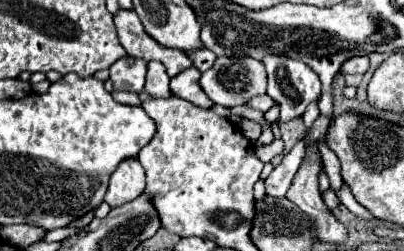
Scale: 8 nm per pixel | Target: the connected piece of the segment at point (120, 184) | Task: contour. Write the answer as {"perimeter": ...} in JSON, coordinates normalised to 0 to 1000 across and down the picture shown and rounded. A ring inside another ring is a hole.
{"perimeter":[[[304,633],[285,689],[275,697],[270,753],[260,769],[260,801],[275,825],[309,817],[329,793],[339,793],[359,753],[359,673],[344,649],[344,633]]]}

